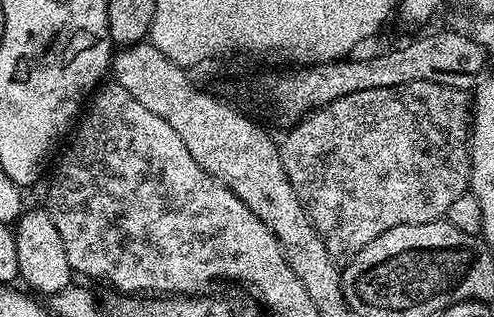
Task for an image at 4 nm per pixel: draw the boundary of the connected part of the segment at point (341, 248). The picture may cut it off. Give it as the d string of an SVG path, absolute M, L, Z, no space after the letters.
M415 80L411 84L399 84L391 88L367 88L363 92L351 92L351 96L339 96L339 100L331 100L331 104L321 106L290 125L285 139L280 139L279 149L283 168L287 172L287 180L291 180L291 188L295 188L295 196L303 204L311 224L317 230L317 237L323 240L327 252L338 264L348 264L355 255L363 252L371 240L383 236L391 228L399 228L403 224L427 224L444 219L449 213L451 204L459 200L469 190L469 173L473 165L469 159L469 135L471 133L471 98L464 90L456 90L447 84L435 84L427 80Z

